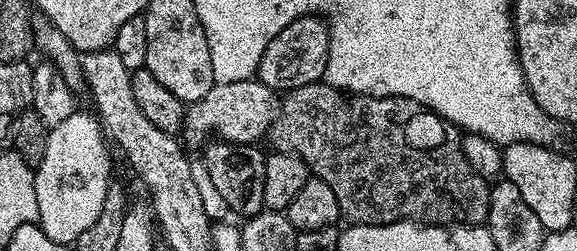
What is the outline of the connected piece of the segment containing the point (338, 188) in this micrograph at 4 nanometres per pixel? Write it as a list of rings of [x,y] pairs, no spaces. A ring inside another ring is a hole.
[[[318,81],[311,85],[299,85],[295,89],[284,92],[280,100],[277,116],[267,132],[267,143],[273,151],[282,151],[299,156],[309,167],[310,176],[327,181],[335,198],[339,201],[342,216],[350,224],[387,225],[388,223],[424,223],[426,225],[456,225],[458,227],[475,227],[484,224],[489,218],[490,184],[480,175],[478,168],[467,161],[461,148],[462,132],[452,123],[436,115],[429,107],[411,101],[407,97],[375,97],[374,95],[355,95],[351,91],[341,91],[330,83]]]

